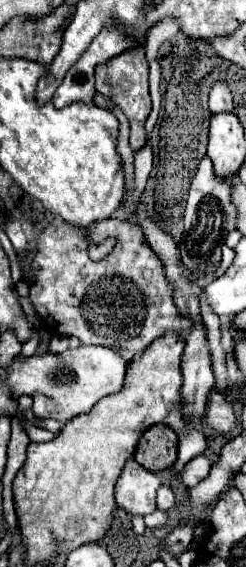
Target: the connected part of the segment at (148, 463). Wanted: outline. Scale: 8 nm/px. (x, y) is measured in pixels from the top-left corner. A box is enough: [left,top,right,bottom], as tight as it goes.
[135,425,177,473]

